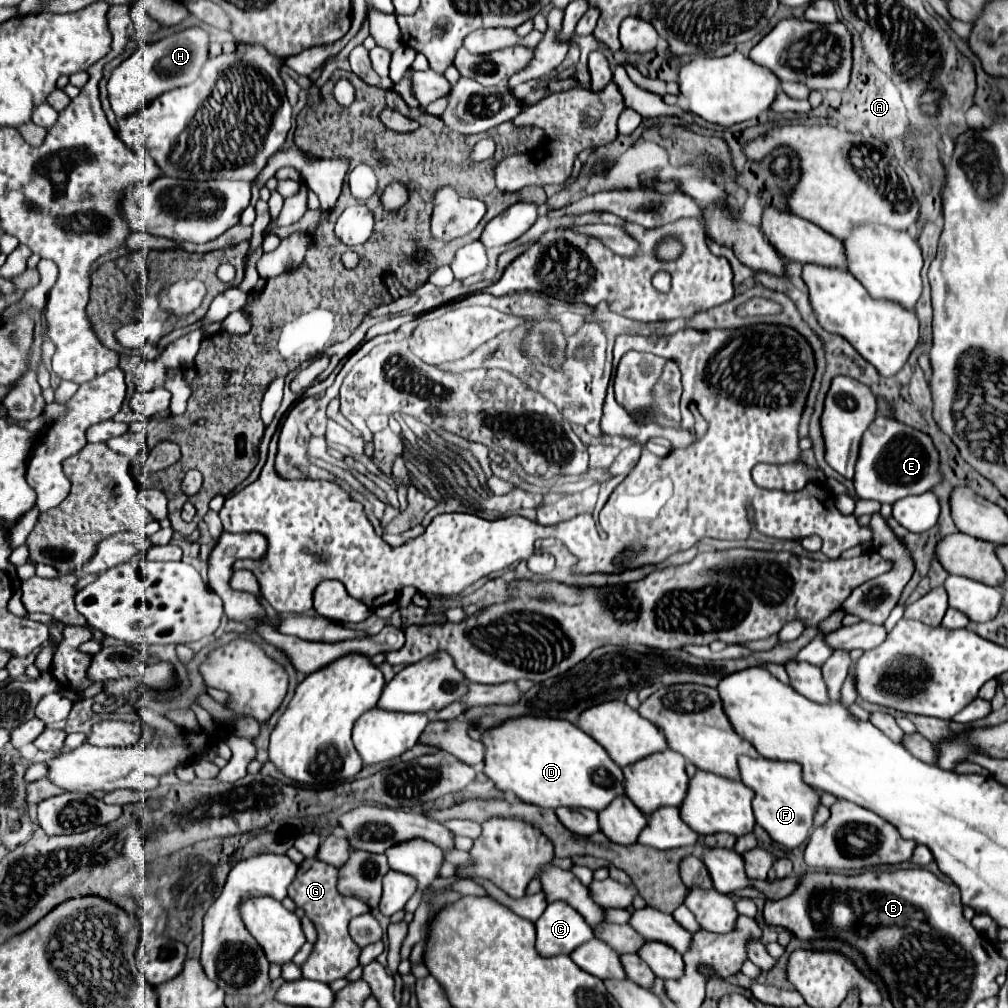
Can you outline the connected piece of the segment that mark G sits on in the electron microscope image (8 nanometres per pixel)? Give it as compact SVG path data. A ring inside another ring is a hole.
M305 859L299 865L297 877L289 889L289 897L315 923L315 929L319 935L317 943L313 947L313 953L309 955L307 963L301 967L303 977L327 983L327 985L337 979L347 977L359 965L361 947L349 935L349 921L353 917L369 913L369 905L365 901L361 901L357 897L345 897L339 893L337 879L339 879L339 869L335 865L323 863L319 859Z

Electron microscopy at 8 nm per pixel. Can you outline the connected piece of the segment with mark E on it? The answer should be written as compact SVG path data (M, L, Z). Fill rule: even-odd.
M879 415L867 429L855 467L855 491L861 499L875 499L893 505L907 495L921 495L943 481L939 451L923 431Z

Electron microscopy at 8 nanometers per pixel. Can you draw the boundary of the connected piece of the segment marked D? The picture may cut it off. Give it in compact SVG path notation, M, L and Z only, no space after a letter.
M519 717L519 721L507 721L499 729L483 733L487 745L485 775L495 781L501 791L513 791L519 799L539 805L543 809L559 807L585 807L591 811L605 809L615 797L625 795L625 779L621 767L609 757L609 753L577 725L567 721L547 721L543 717Z

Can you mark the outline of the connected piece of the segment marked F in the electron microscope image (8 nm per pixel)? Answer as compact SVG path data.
M739 757L739 771L741 781L755 791L753 801L755 819L769 833L769 837L787 849L795 849L803 841L807 841L813 829L813 817L821 803L821 795L803 781L801 765L787 761L773 761L765 757L759 759Z

